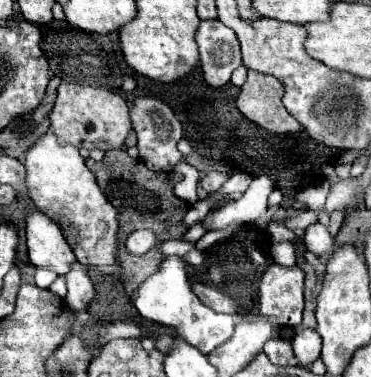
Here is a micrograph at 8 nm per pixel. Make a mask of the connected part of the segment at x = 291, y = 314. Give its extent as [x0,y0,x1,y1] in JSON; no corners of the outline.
[259,263,304,326]

